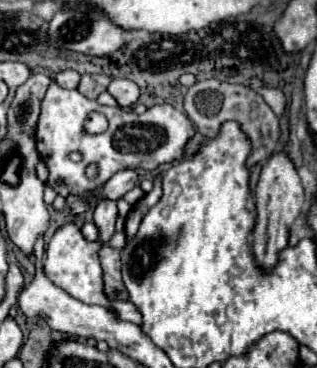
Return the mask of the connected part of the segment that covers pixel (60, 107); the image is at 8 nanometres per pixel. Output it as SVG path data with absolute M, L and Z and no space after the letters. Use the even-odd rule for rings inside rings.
M55 82L49 84L49 90L41 104L41 112L38 120L38 127L36 130L36 148L41 156L43 162L47 162L51 166L51 188L67 198L69 194L71 196L83 196L83 194L89 194L89 192L95 192L97 188L101 188L115 172L119 170L127 170L127 168L145 168L145 170L153 170L153 168L159 168L161 164L165 162L173 162L177 158L183 156L183 148L187 144L187 140L193 136L193 126L191 126L191 120L175 110L171 104L159 104L159 106L153 106L153 108L147 108L143 114L135 114L131 110L123 110L123 108L109 108L109 106L101 106L97 104L95 100L89 100L85 98L83 94L79 94L77 90L65 90L61 86L57 86ZM89 112L103 112L109 120L109 128L105 134L89 134L85 132L83 124L85 124L85 118ZM69 152L81 152L81 162L71 162L71 158L67 156ZM87 164L99 164L99 176L95 180L87 180L85 178L85 166Z

